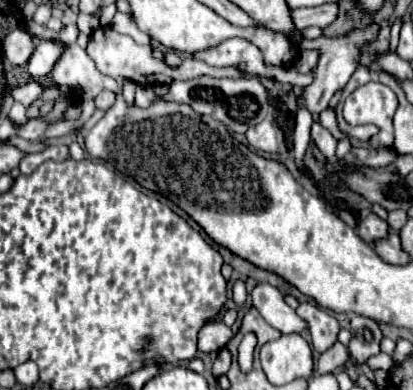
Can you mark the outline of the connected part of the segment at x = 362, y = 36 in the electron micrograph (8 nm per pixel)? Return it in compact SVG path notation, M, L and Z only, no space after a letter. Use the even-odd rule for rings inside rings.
M371 23L367 29L361 29L361 31L353 31L345 37L337 37L337 39L331 39L331 37L317 37L313 41L307 41L303 39L301 47L303 49L319 49L321 51L321 59L319 59L319 65L315 69L315 79L311 85L303 87L303 93L297 95L297 107L299 109L307 109L309 113L321 113L327 105L329 105L329 99L345 87L345 83L349 81L349 77L353 75L353 71L357 69L357 61L359 61L359 49L365 47L367 43L371 43L375 37L377 37L377 31L379 31L379 25Z

